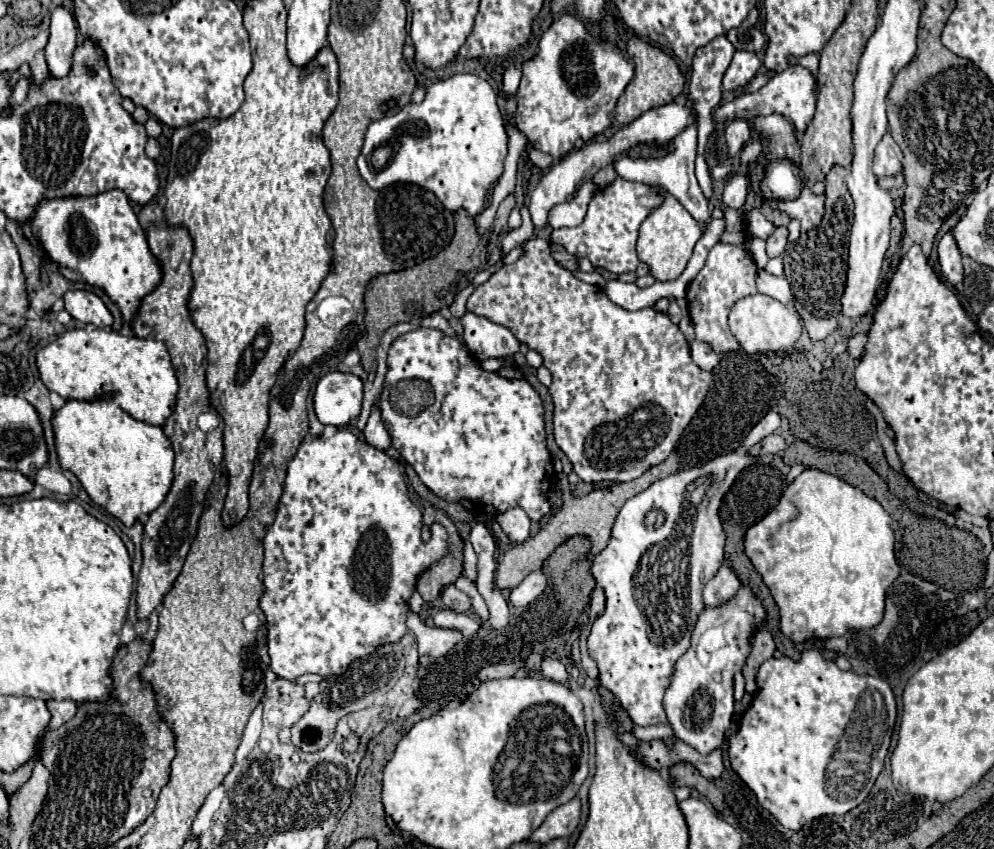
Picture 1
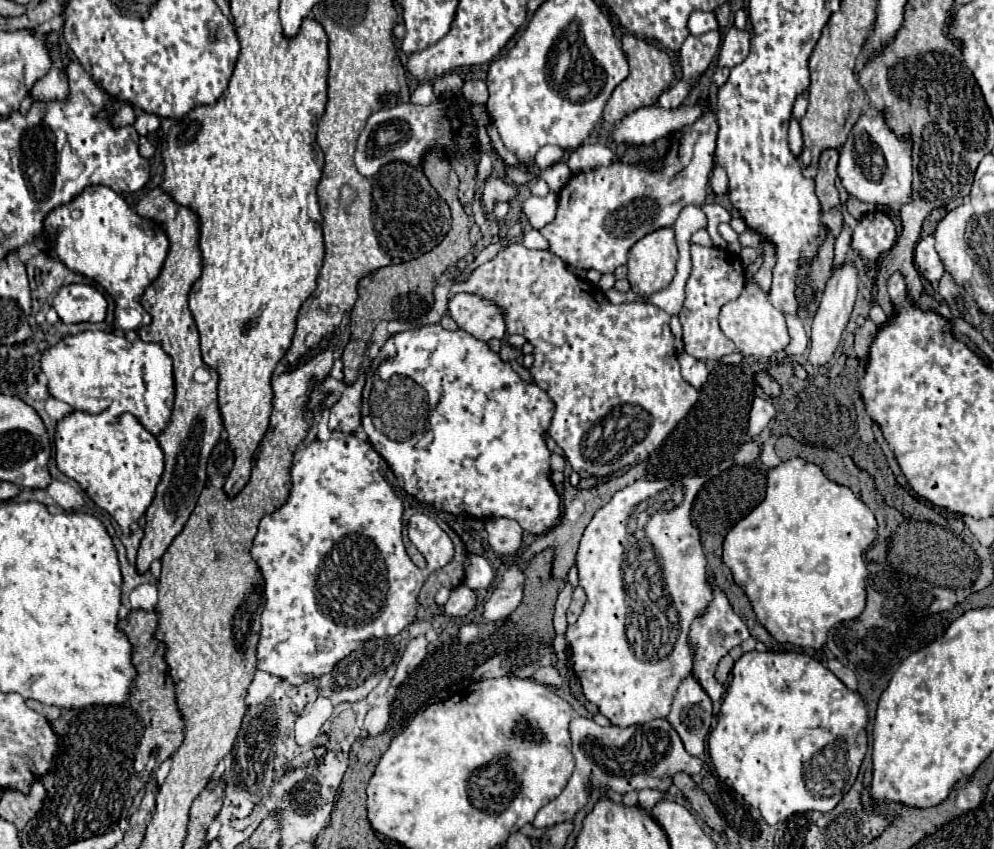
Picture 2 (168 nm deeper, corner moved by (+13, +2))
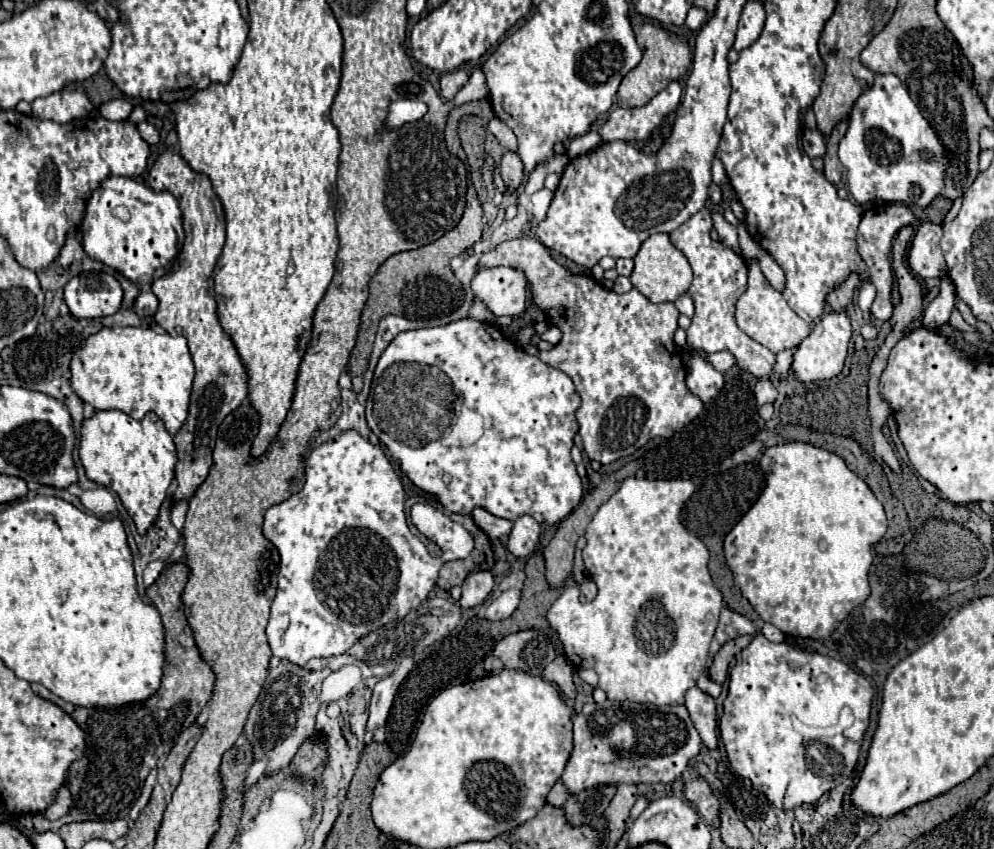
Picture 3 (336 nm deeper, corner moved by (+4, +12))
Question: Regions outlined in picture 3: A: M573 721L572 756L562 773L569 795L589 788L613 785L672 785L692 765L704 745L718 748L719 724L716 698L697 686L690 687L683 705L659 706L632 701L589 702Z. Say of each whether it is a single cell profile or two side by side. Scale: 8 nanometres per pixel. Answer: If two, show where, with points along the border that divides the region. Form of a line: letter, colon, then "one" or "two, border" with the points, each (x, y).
A: two, border (684, 704), (689, 719), (703, 744)

